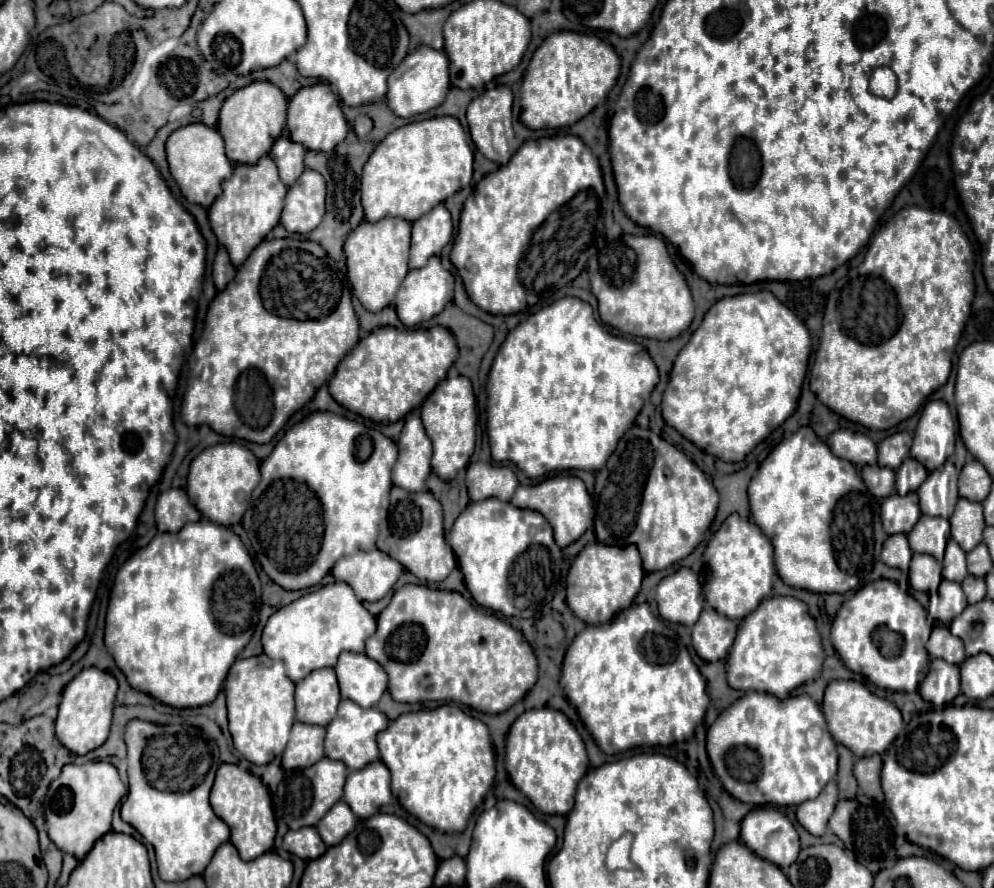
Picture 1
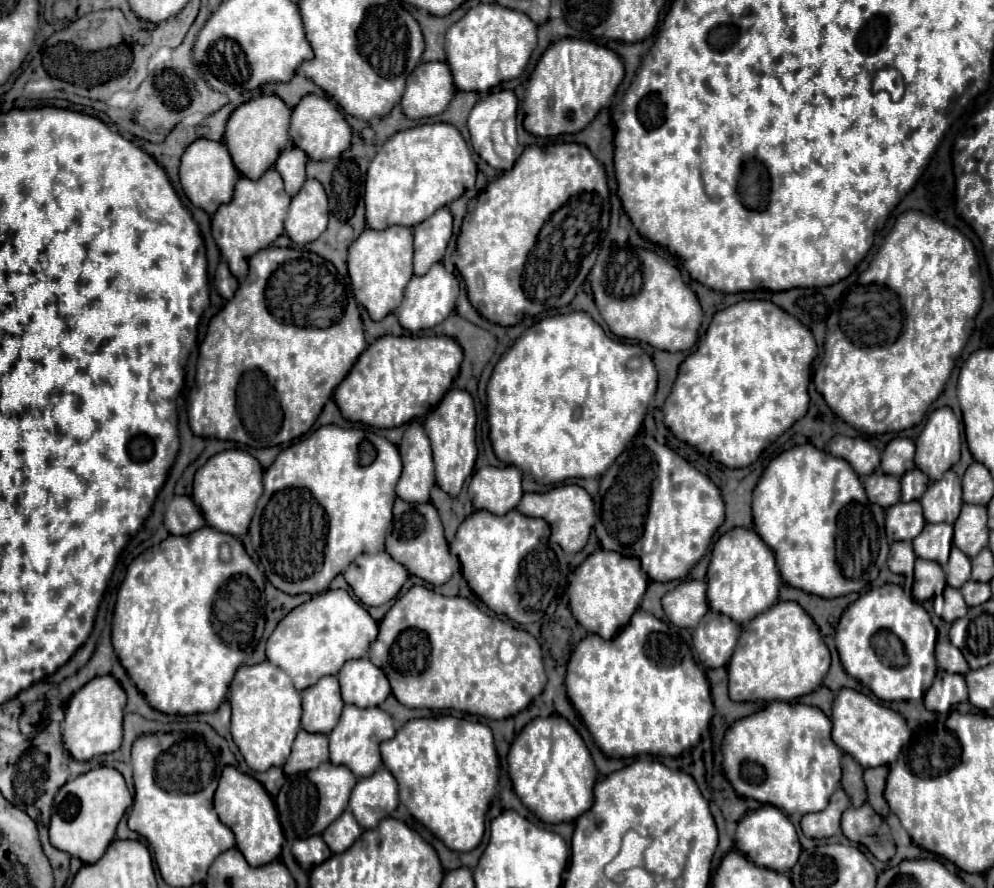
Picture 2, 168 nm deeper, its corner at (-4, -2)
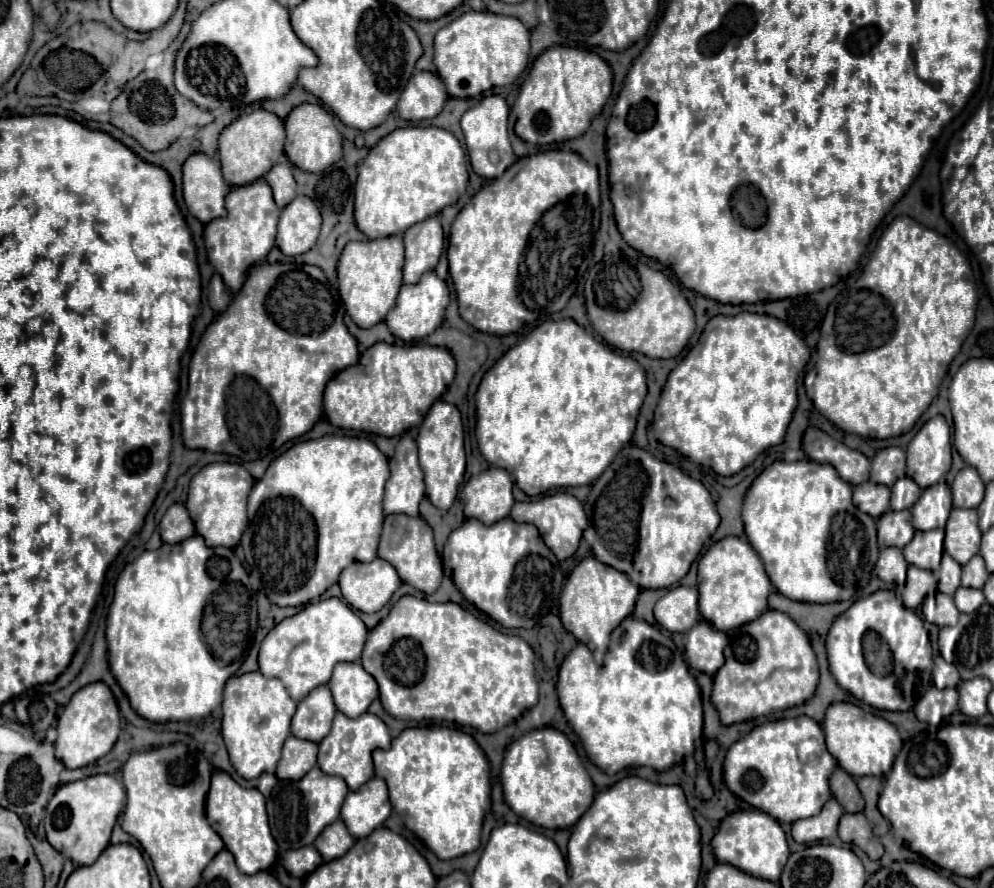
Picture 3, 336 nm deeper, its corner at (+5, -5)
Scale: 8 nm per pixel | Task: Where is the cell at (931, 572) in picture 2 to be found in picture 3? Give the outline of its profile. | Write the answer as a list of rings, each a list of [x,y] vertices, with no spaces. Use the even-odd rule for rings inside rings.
[[[908,568],[908,580],[906,580],[906,588],[902,592],[902,600],[906,604],[906,608],[916,610],[922,600],[926,598],[926,594],[937,593],[937,581],[934,574],[930,570],[922,570],[922,568]]]

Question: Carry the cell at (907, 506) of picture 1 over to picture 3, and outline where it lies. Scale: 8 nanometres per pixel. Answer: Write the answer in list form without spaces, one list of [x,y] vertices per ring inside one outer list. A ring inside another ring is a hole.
[[[888,510],[878,518],[878,546],[904,548],[914,536],[910,510]]]

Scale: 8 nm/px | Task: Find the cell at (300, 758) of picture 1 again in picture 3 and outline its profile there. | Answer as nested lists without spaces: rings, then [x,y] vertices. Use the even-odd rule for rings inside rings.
[[[288,736],[282,748],[282,758],[278,762],[276,776],[280,780],[300,780],[310,768],[316,766],[316,756],[318,756],[316,742]]]

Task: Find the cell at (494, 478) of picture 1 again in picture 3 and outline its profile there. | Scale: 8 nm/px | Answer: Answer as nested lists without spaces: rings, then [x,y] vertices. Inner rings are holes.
[[[488,468],[464,484],[460,502],[466,518],[478,518],[484,524],[494,524],[506,518],[514,504],[512,476],[504,468]]]

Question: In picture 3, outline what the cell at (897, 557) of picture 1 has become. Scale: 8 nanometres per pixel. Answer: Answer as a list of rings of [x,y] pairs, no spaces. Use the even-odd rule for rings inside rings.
[[[884,548],[880,552],[880,558],[878,558],[876,566],[874,566],[874,572],[884,582],[896,582],[900,586],[906,580],[906,570],[908,570],[908,564],[906,564],[900,548]]]

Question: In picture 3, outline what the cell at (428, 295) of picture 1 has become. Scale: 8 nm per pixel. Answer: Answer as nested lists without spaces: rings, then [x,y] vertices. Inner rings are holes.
[[[430,270],[422,276],[422,280],[418,284],[402,284],[396,306],[386,316],[386,324],[388,324],[390,332],[400,340],[424,338],[442,324],[448,302],[450,302],[450,292],[448,292],[446,282],[442,278],[438,278],[434,270]]]

